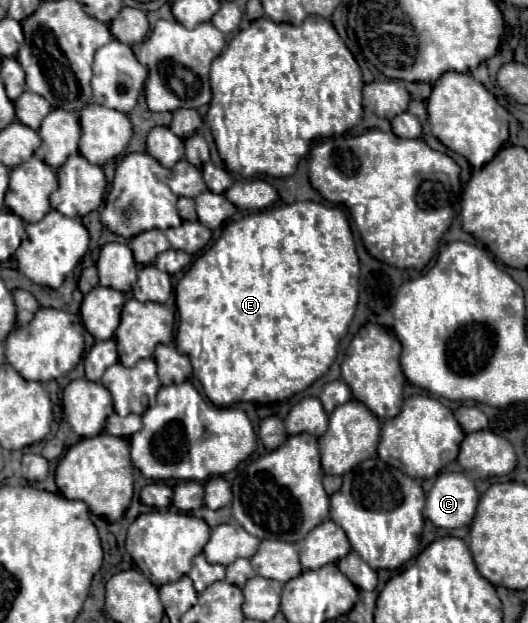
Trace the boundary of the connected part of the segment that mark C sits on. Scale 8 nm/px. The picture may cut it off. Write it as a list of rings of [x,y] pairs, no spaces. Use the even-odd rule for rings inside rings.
[[[442,473],[426,495],[424,515],[442,529],[470,525],[478,505],[474,483],[464,473]]]

